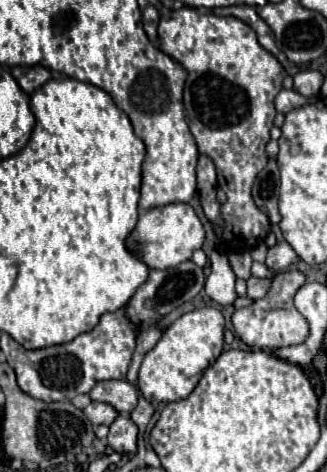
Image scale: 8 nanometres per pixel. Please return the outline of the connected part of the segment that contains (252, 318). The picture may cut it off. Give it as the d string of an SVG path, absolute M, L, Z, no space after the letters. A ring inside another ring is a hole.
M299 270L277 272L273 276L269 292L263 298L255 300L253 304L249 304L245 308L237 308L233 312L231 324L233 324L235 332L239 334L239 338L247 346L263 348L263 350L275 350L275 348L283 348L283 346L291 346L291 344L301 344L309 334L309 324L293 306L293 296L305 284L305 280L307 280L305 274Z

